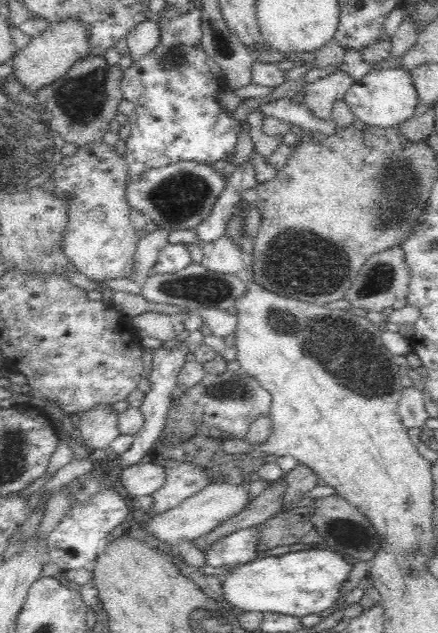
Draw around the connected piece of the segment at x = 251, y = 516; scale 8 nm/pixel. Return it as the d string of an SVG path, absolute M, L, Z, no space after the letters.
M286 475L277 481L268 483L268 487L257 497L250 500L244 509L234 517L223 521L216 529L206 536L201 536L194 542L194 547L200 552L209 549L211 544L221 541L238 529L248 529L254 525L263 524L275 513L278 513L282 506L282 495L286 487Z

